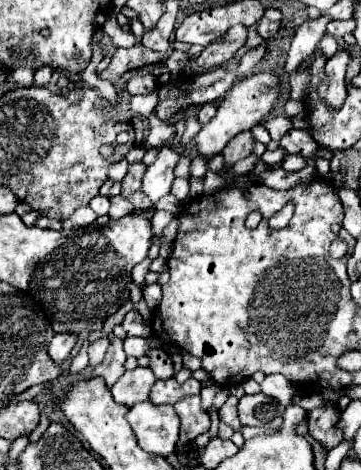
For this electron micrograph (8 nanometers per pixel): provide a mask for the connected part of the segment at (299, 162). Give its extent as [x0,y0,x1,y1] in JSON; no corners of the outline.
[280,155,306,172]

